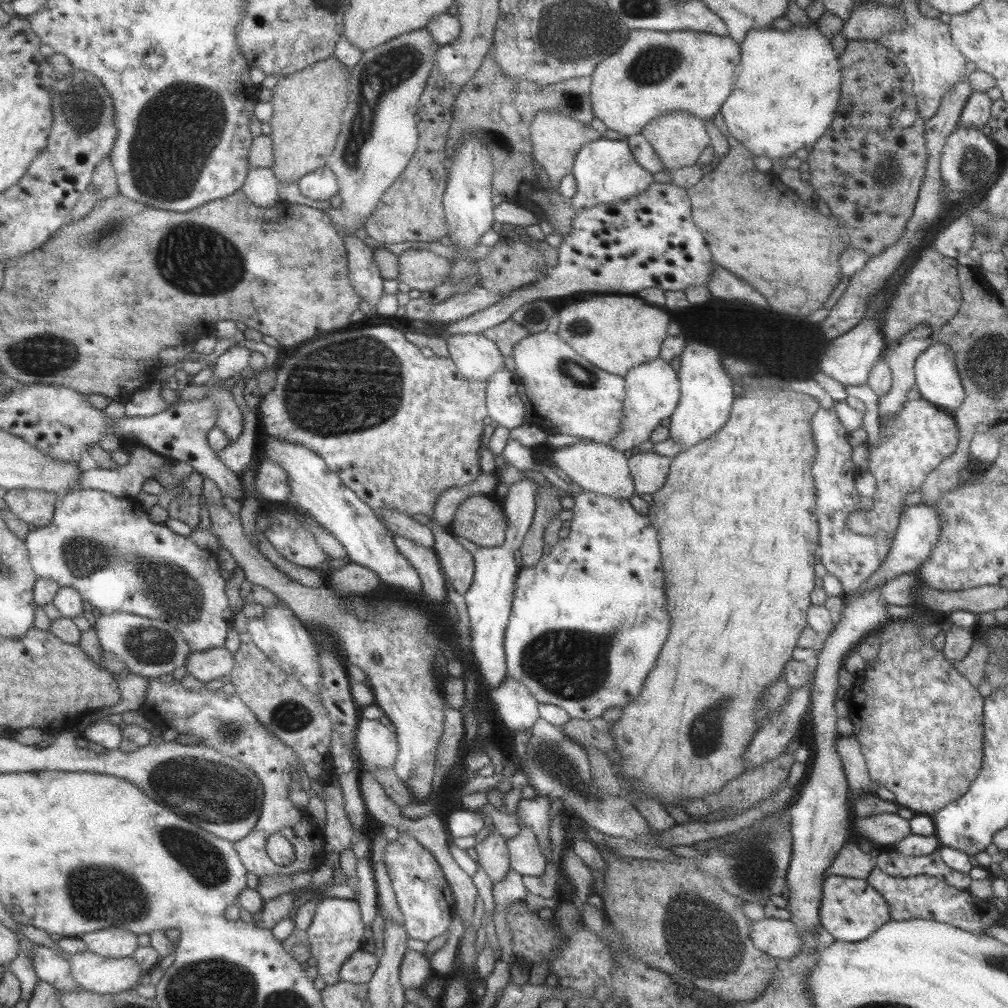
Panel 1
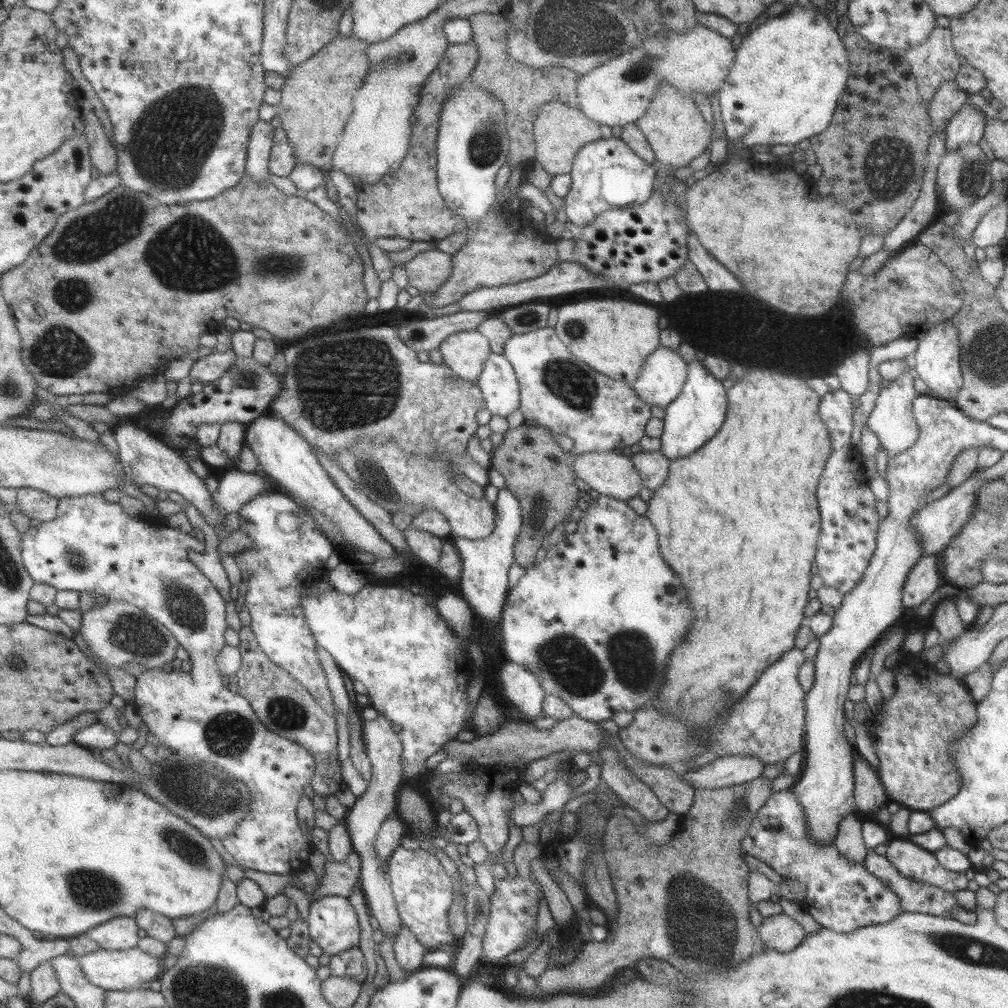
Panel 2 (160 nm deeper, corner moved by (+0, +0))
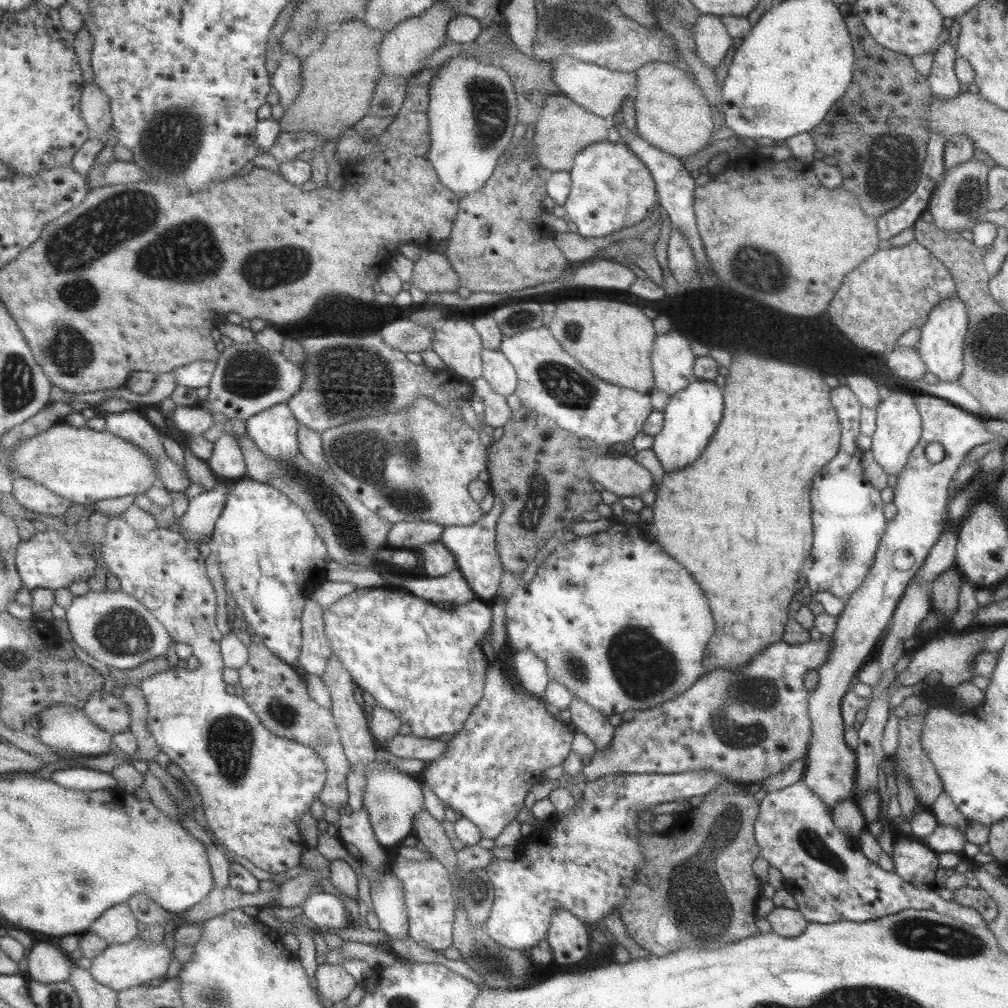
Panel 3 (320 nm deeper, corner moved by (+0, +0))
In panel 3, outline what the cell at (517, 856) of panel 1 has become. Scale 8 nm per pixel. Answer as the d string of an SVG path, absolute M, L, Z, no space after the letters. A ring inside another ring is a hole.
M562 908L554 910L551 915L545 939L557 964L583 962L583 958L587 958L594 947L588 925Z

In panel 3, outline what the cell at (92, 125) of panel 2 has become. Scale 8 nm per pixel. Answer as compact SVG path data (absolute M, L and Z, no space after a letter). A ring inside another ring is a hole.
M95 82L86 83L82 94L82 113L93 137L105 139L114 124L111 97Z

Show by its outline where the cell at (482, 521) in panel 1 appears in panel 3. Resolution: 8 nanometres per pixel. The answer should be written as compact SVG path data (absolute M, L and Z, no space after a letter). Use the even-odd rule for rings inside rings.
M417 395L405 412L356 418L327 428L320 434L320 441L328 470L357 500L384 521L469 526L483 514L479 503L470 498L468 484L485 470L487 446L479 441L477 431L463 419L457 421L450 410L425 395Z

